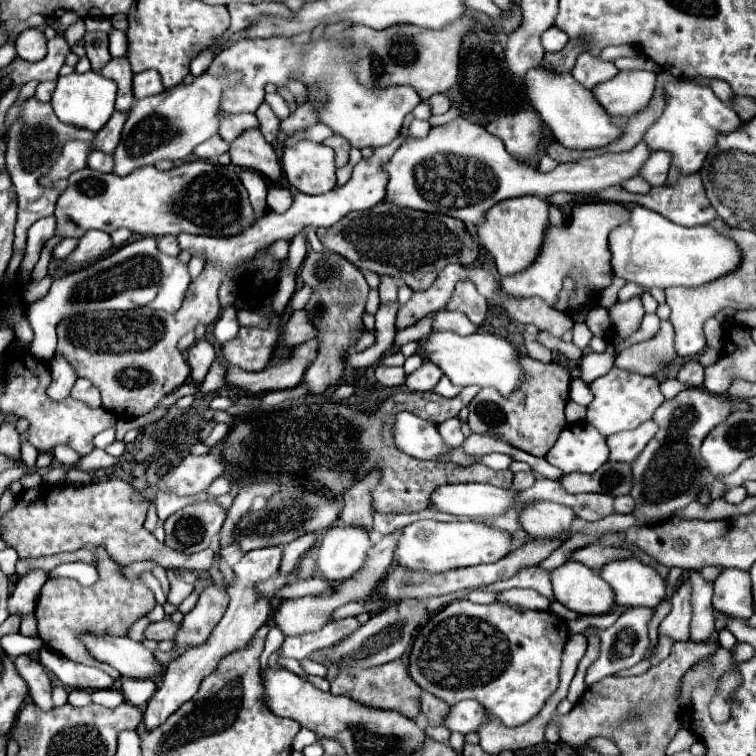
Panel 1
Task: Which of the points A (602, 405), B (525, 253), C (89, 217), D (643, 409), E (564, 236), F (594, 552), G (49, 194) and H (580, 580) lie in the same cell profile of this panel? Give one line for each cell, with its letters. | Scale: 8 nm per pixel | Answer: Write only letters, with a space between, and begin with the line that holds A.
A D
B
C
E
F
G
H

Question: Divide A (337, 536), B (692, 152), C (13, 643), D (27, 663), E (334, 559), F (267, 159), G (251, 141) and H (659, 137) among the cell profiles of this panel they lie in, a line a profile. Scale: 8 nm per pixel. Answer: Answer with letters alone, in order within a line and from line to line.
A E
B H
C
D
F G

